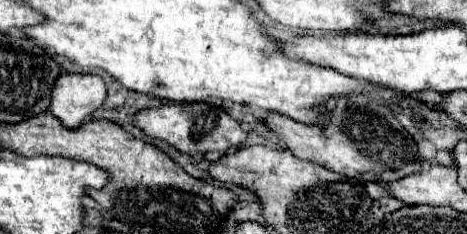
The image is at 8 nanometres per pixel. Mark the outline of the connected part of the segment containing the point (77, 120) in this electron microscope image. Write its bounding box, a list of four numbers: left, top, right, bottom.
[50,75,108,129]

